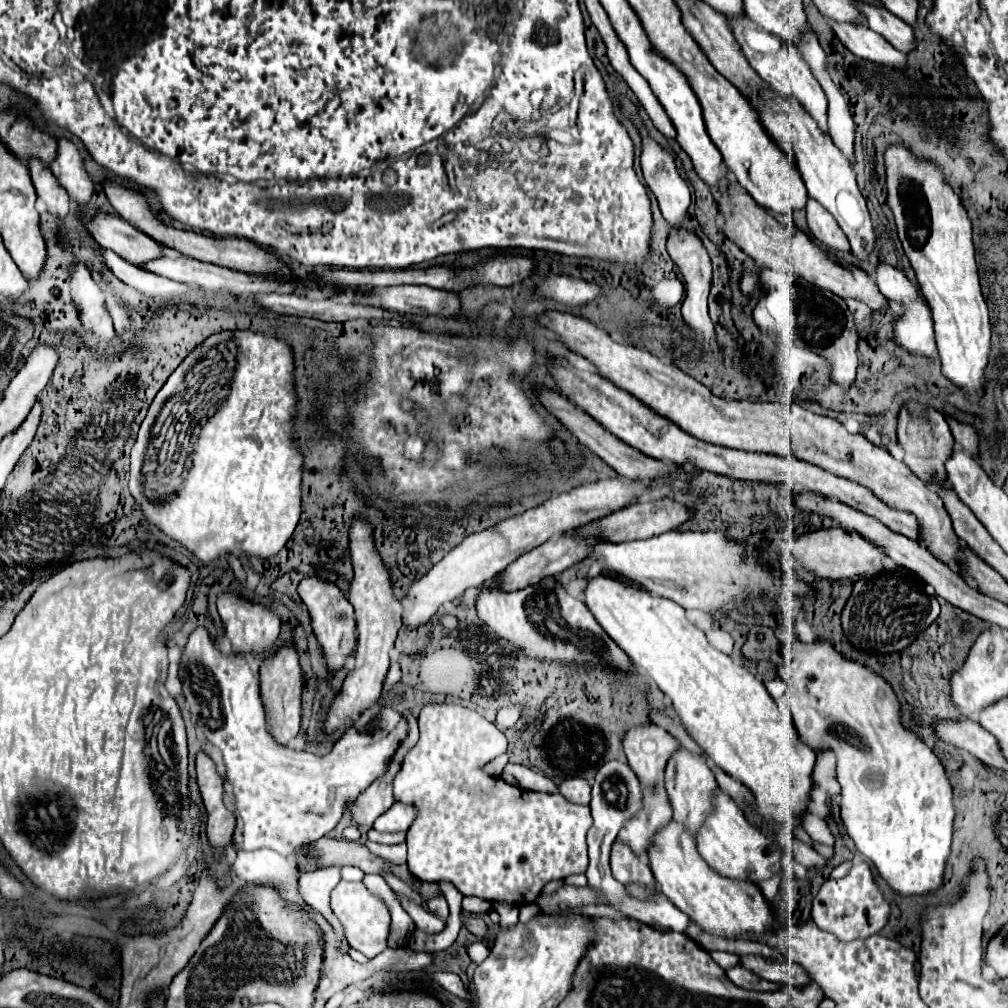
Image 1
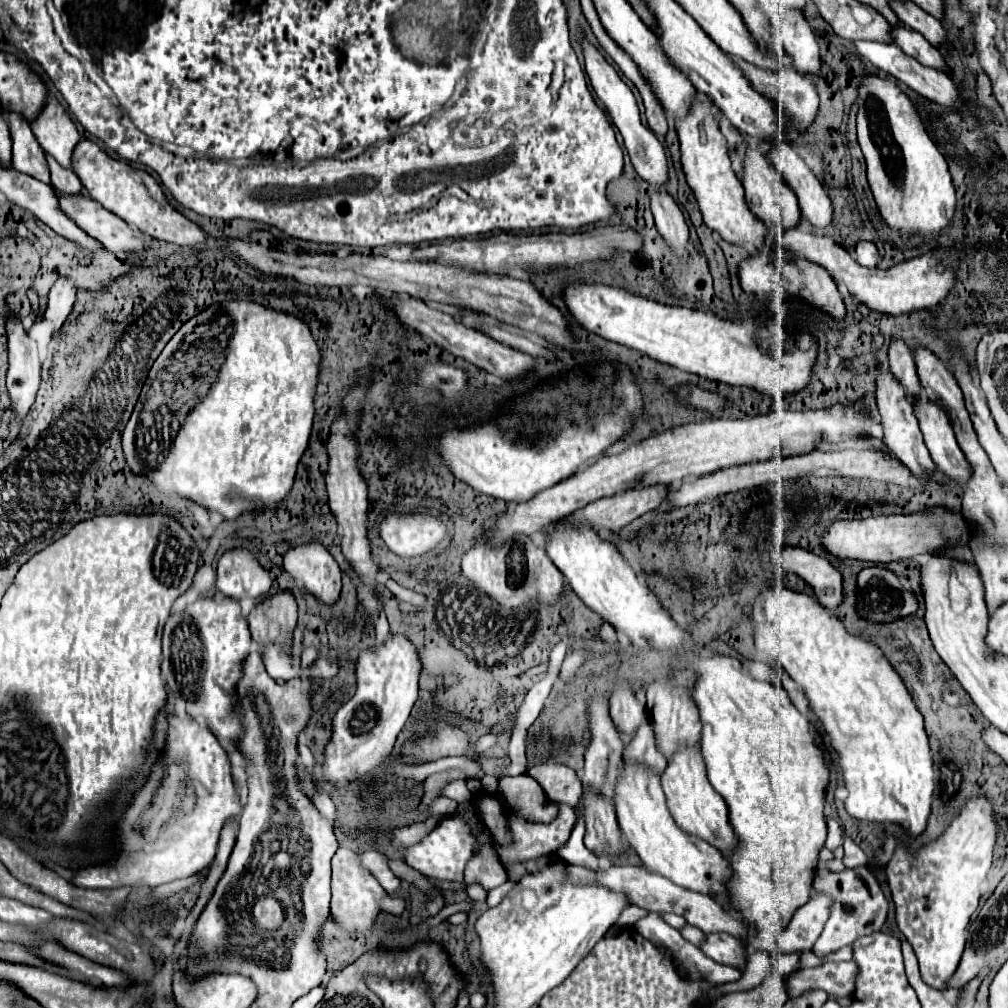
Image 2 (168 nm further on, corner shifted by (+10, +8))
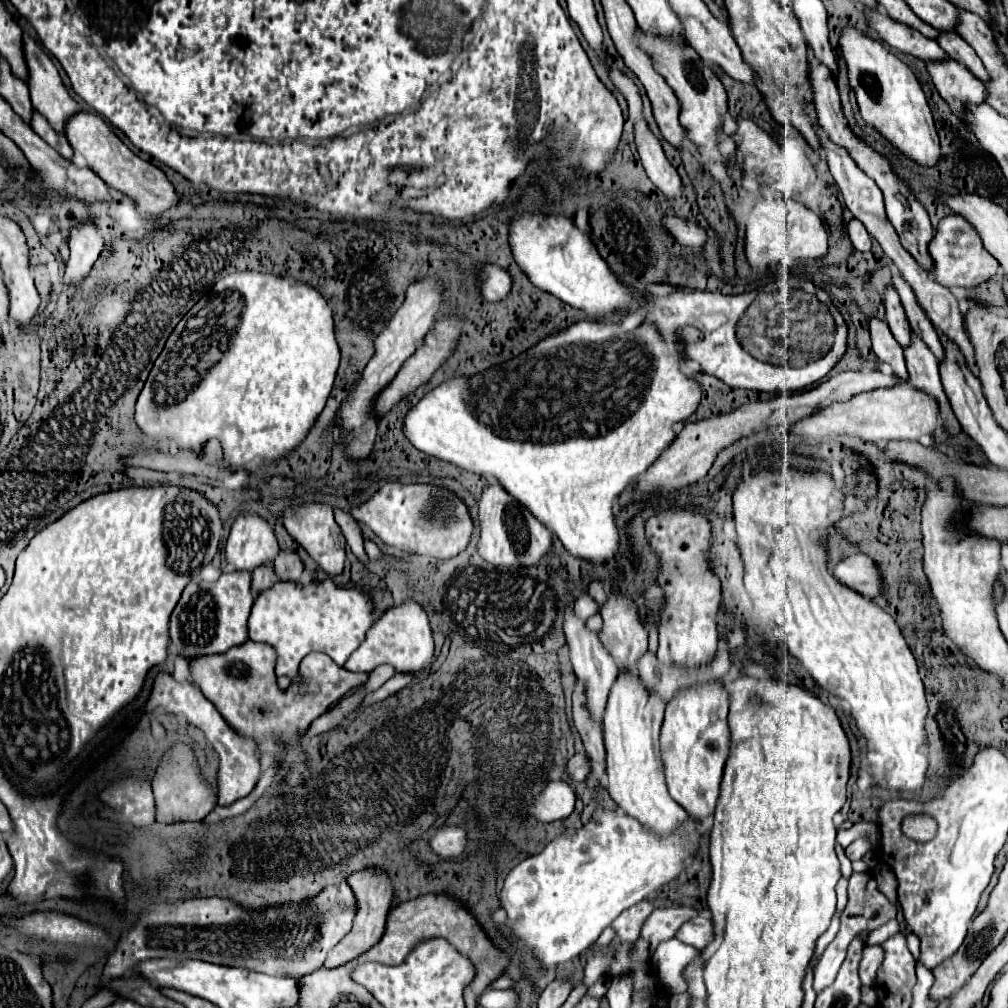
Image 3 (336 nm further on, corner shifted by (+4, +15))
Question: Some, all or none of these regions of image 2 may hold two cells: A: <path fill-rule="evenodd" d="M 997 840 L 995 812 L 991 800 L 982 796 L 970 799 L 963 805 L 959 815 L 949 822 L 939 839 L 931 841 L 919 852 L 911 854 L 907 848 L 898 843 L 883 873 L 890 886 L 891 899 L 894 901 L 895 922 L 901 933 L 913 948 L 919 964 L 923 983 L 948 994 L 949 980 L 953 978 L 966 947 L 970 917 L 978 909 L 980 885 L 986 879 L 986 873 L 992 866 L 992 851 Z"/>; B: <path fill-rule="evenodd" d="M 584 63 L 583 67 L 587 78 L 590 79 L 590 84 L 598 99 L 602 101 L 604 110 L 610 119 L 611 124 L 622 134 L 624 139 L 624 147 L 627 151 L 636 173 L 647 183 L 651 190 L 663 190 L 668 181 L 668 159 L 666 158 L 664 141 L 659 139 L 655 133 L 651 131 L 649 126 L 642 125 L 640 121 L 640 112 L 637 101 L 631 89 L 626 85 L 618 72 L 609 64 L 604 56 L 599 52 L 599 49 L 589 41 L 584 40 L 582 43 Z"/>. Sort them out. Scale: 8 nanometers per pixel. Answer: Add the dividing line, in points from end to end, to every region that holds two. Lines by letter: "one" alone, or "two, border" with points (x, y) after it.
A: one
B: one

